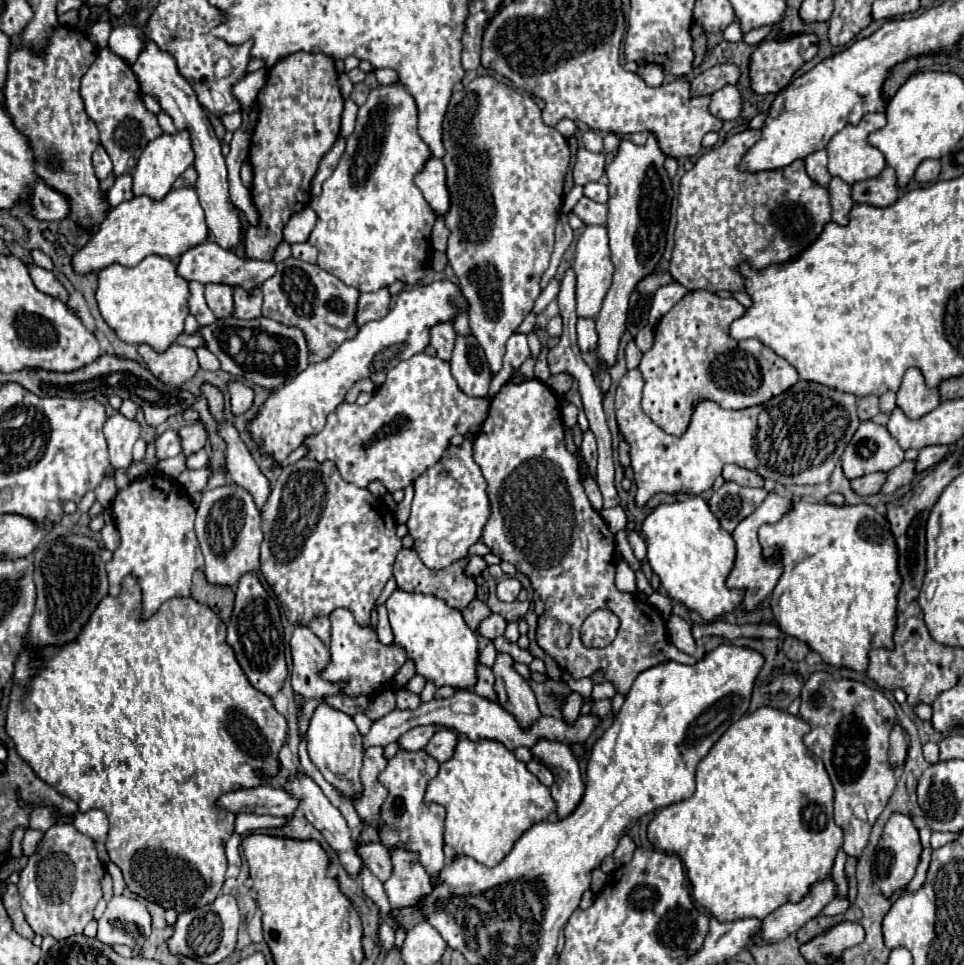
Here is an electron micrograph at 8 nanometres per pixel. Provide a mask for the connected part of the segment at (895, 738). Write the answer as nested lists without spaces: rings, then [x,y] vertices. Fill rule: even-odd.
[[[896,724],[890,732],[890,764],[892,768],[898,768],[906,760],[906,750],[908,750],[908,740],[900,724]]]

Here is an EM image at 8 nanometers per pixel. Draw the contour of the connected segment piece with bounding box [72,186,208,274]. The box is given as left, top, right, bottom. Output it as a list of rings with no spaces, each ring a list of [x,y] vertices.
[[[182,186],[172,188],[162,200],[152,200],[150,196],[134,196],[132,200],[112,208],[96,236],[80,252],[74,254],[72,264],[76,272],[86,274],[98,272],[114,262],[122,262],[122,266],[134,266],[150,254],[178,258],[188,248],[206,242],[206,238],[208,226],[196,196],[196,188]]]

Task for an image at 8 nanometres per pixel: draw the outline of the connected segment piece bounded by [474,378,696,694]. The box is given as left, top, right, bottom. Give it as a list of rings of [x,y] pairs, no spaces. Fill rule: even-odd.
[[[510,378],[500,388],[500,392],[490,400],[488,418],[484,420],[480,432],[474,438],[474,460],[482,468],[482,474],[488,482],[486,494],[490,498],[490,518],[482,530],[482,542],[490,548],[492,554],[500,556],[500,560],[506,560],[514,564],[516,570],[524,572],[532,588],[544,600],[546,612],[538,618],[536,642],[560,664],[562,670],[570,672],[576,680],[590,676],[594,670],[604,670],[606,680],[610,680],[618,692],[628,694],[632,682],[640,672],[664,662],[664,642],[666,660],[678,660],[682,664],[696,662],[696,658],[680,652],[672,642],[668,642],[664,618],[654,606],[642,602],[636,594],[620,592],[614,586],[614,534],[608,530],[608,524],[588,502],[588,496],[582,486],[580,464],[576,456],[570,454],[564,446],[564,424],[558,396],[544,382],[536,378],[514,382]],[[598,608],[612,610],[620,618],[620,630],[614,642],[606,648],[586,648],[580,640],[580,628],[586,616],[590,616]],[[558,624],[570,626],[570,642],[566,648],[560,648],[552,634],[554,626]]]

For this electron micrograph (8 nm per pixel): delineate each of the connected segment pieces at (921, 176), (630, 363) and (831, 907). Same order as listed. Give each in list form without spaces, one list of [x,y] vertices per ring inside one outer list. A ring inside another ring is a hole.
[[[924,160],[914,174],[914,180],[924,184],[924,182],[934,182],[940,174],[940,160]]]
[[[631,341],[625,349],[625,358],[628,369],[637,368],[642,358],[642,353],[636,346],[634,341]]]
[[[836,896],[836,898],[822,910],[822,914],[844,914],[848,908],[850,908],[848,896]]]

